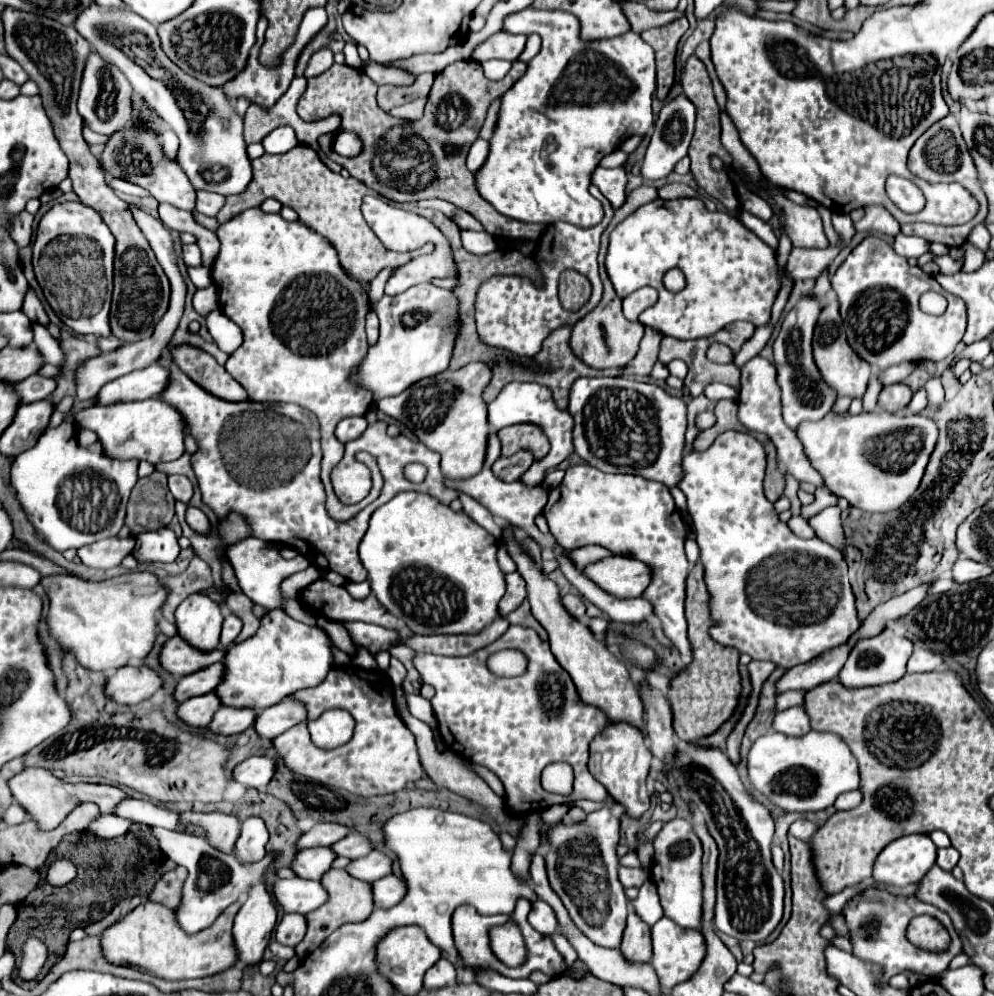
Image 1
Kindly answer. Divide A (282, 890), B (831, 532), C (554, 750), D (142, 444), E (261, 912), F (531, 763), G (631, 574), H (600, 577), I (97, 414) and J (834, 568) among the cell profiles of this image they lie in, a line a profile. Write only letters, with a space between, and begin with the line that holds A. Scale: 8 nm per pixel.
A
B
C F
D I
E
G H
J

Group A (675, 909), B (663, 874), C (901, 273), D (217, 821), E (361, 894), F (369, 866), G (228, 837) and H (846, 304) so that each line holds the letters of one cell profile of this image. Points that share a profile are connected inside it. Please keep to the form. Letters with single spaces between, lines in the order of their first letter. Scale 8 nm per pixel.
A B
C H
D G
E
F

